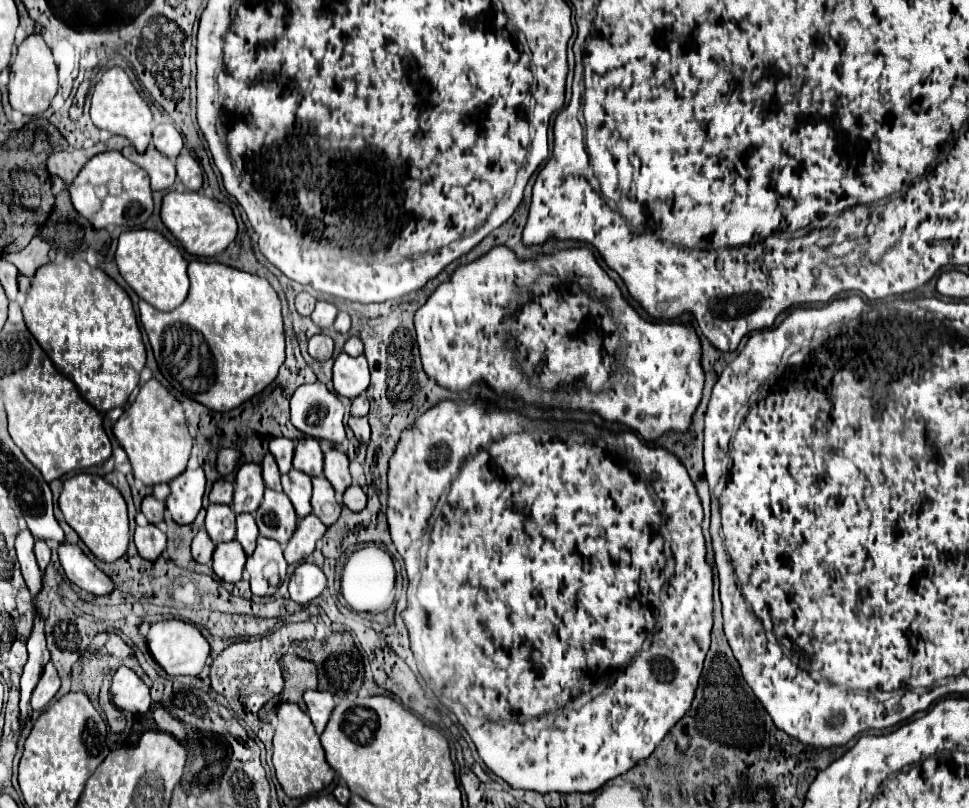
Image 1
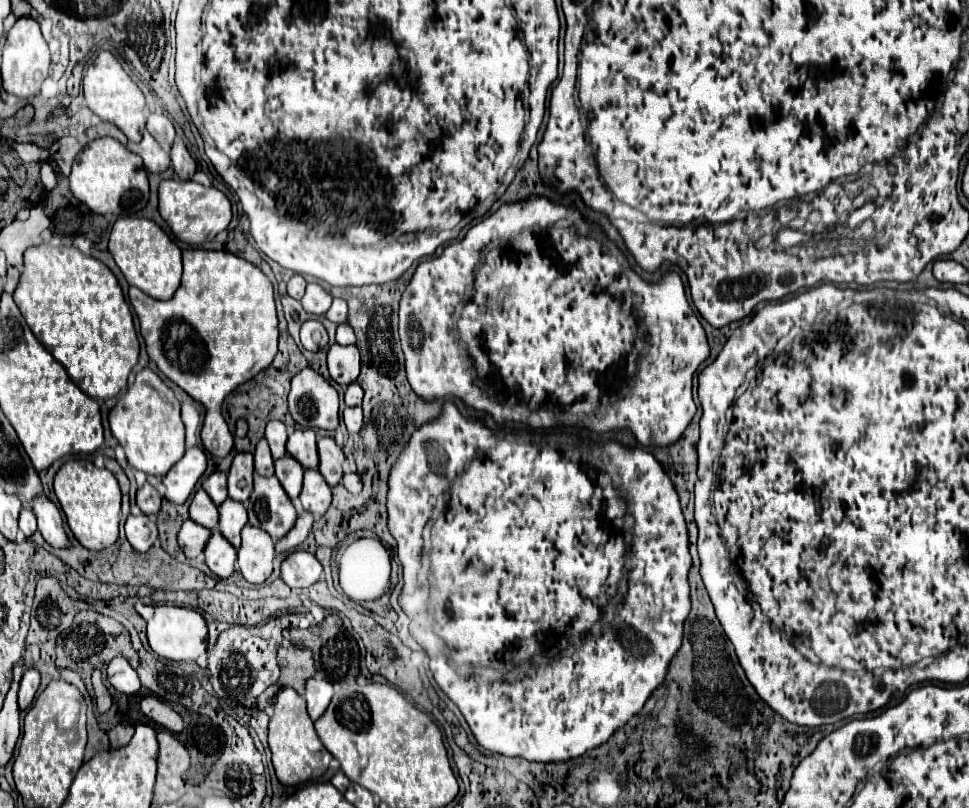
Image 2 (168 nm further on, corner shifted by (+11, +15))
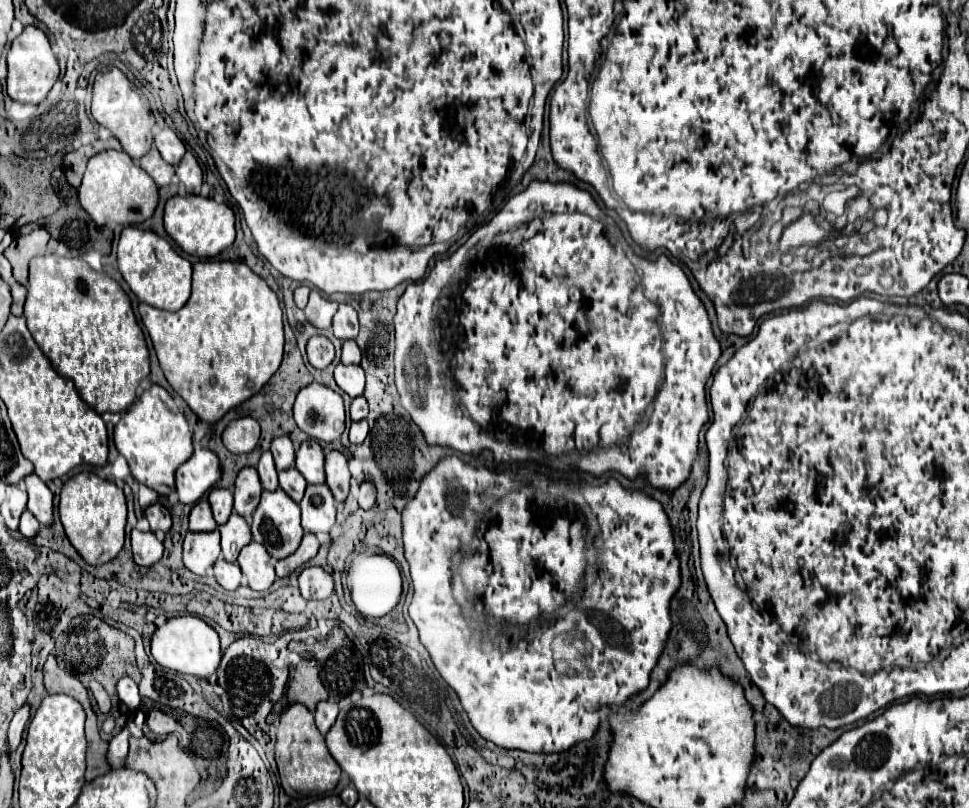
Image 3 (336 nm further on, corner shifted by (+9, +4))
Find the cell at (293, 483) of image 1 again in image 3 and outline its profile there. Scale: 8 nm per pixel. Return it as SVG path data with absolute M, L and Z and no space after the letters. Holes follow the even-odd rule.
M291 466L289 470L279 472L279 486L281 486L295 502L299 502L299 500L303 498L303 492L305 492L307 482L305 482L303 474Z

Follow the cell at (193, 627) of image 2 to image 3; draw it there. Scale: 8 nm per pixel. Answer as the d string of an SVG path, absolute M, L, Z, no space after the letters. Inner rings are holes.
M191 614L175 616L155 630L151 638L151 654L157 660L157 664L163 668L169 668L181 674L191 674L197 678L207 678L217 670L219 660L221 660L219 636L199 616L191 616Z

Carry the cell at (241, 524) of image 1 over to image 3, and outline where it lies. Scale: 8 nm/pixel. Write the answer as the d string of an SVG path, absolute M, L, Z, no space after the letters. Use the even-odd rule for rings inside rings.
M231 512L229 520L219 526L219 532L221 532L223 558L227 562L235 562L241 548L251 542L251 532L249 532L247 520L243 516L239 516L237 512Z

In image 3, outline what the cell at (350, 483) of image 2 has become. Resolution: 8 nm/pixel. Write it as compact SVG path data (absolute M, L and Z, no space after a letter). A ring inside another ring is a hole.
M363 482L359 486L357 502L359 502L359 508L363 508L363 510L369 510L375 504L375 486L371 482Z

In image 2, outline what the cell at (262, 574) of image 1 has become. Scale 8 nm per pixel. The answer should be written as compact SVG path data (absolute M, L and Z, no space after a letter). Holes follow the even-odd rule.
M247 525L241 533L241 547L237 551L237 563L241 575L249 583L263 583L273 571L273 541L269 533Z

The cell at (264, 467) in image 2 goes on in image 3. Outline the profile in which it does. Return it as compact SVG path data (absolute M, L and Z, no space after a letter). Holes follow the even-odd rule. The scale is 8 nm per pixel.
M263 452L263 454L261 454L261 460L259 460L259 464L257 464L257 472L259 472L261 484L263 484L265 490L275 490L275 488L279 488L277 470L275 470L271 452Z

